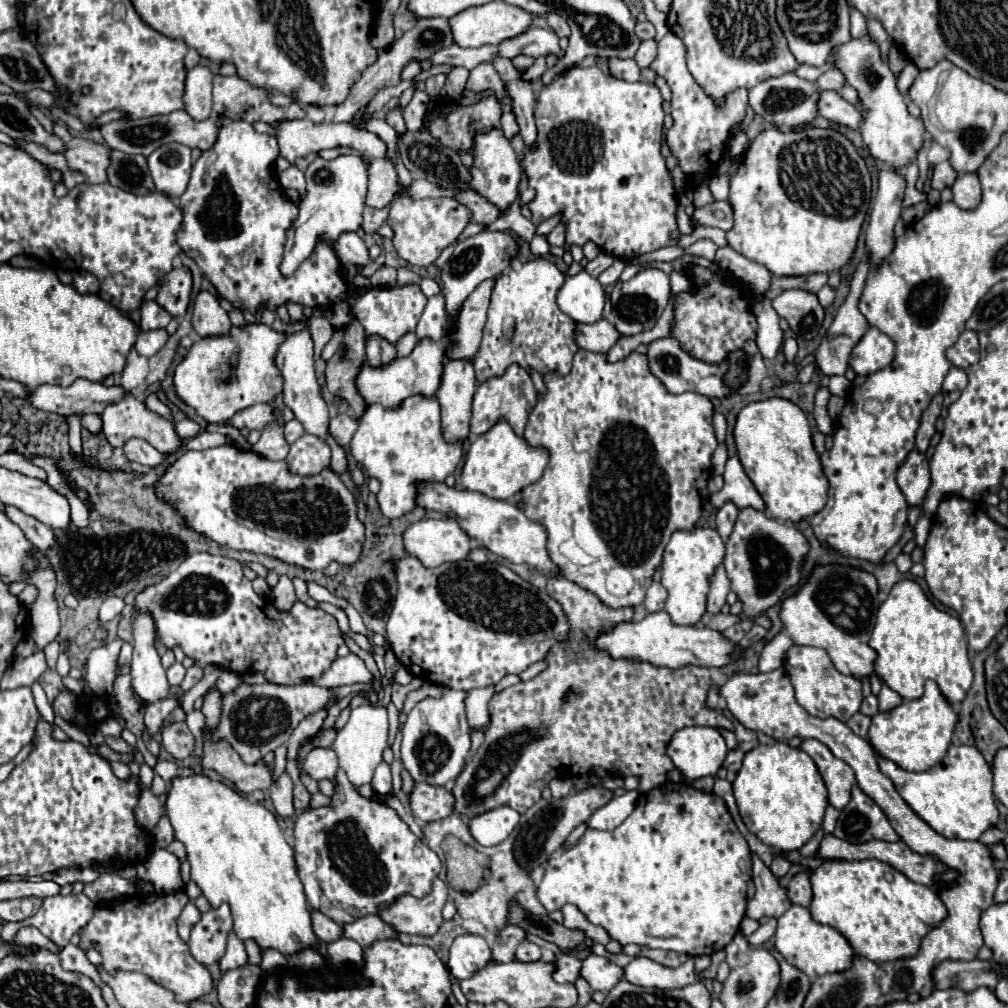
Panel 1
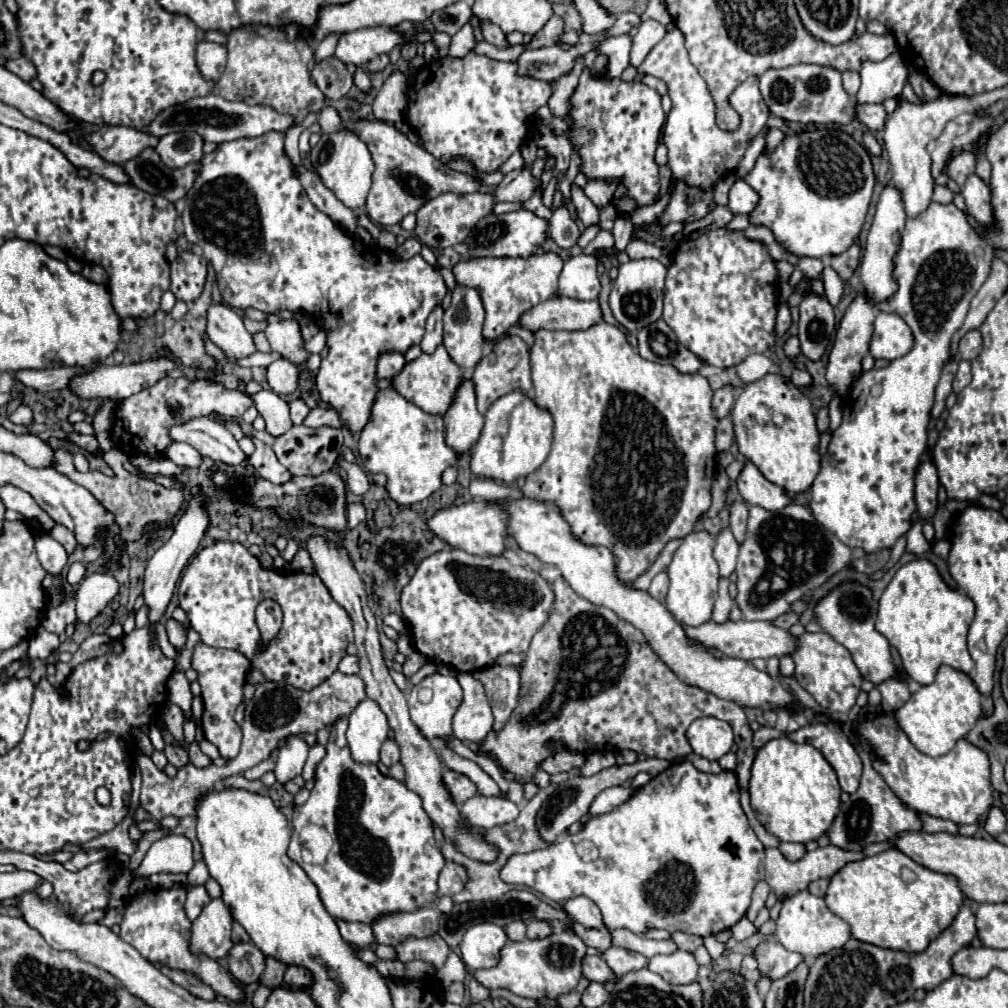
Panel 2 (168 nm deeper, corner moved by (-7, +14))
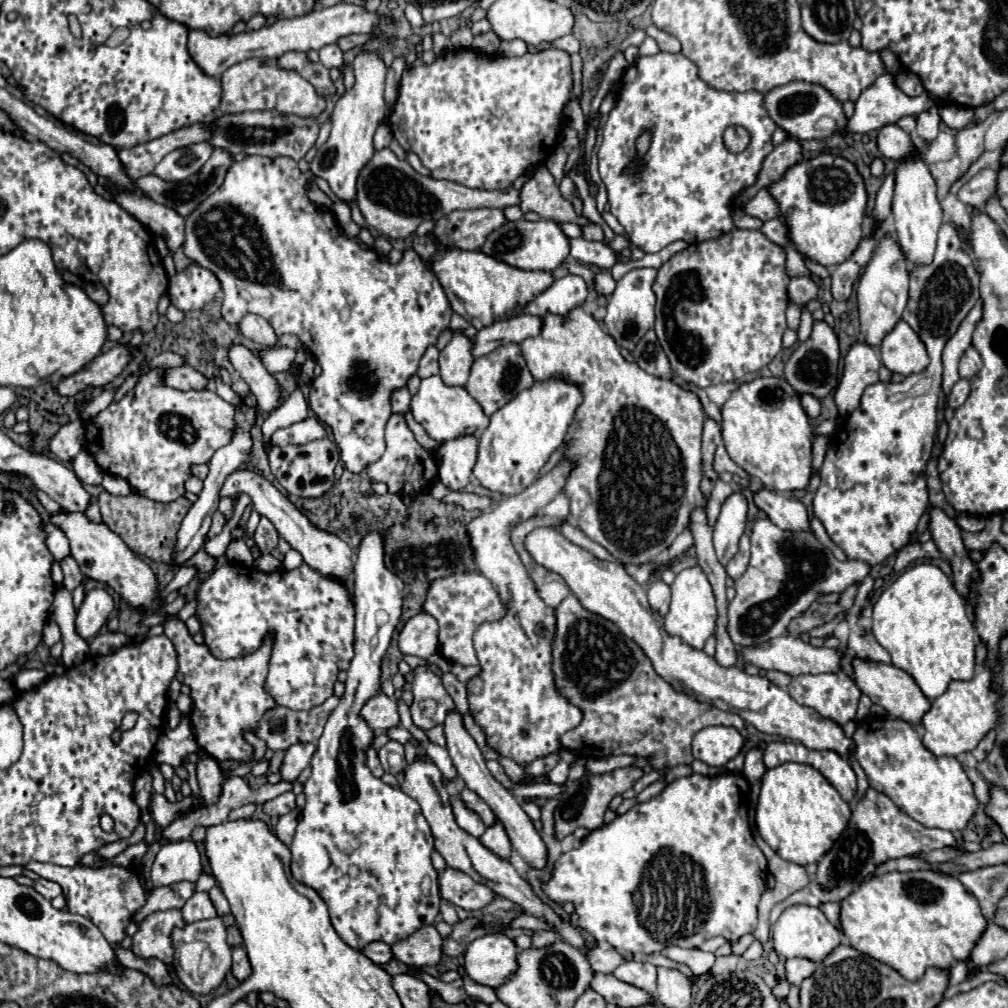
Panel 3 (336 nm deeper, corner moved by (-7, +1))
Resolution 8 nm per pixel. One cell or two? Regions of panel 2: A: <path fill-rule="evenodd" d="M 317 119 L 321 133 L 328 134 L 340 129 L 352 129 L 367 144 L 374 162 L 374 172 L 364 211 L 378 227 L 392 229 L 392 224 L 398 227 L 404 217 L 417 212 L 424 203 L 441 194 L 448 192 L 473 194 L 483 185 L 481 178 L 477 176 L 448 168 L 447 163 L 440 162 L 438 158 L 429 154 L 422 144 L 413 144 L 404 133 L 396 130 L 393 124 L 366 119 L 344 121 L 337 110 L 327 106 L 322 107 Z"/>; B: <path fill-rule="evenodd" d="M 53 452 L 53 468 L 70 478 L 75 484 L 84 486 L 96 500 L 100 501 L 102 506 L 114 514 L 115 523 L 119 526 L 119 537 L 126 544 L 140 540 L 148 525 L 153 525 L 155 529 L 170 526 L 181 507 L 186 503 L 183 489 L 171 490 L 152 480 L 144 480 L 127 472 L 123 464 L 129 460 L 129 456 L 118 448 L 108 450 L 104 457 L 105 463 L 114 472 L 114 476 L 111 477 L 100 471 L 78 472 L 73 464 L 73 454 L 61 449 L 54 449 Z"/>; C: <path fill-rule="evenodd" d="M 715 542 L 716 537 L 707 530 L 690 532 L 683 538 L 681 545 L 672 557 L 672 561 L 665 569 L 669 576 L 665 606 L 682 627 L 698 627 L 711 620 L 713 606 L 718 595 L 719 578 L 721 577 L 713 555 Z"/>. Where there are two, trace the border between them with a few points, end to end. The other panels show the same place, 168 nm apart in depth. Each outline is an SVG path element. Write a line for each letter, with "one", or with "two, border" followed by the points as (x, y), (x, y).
A: one
B: one
C: one

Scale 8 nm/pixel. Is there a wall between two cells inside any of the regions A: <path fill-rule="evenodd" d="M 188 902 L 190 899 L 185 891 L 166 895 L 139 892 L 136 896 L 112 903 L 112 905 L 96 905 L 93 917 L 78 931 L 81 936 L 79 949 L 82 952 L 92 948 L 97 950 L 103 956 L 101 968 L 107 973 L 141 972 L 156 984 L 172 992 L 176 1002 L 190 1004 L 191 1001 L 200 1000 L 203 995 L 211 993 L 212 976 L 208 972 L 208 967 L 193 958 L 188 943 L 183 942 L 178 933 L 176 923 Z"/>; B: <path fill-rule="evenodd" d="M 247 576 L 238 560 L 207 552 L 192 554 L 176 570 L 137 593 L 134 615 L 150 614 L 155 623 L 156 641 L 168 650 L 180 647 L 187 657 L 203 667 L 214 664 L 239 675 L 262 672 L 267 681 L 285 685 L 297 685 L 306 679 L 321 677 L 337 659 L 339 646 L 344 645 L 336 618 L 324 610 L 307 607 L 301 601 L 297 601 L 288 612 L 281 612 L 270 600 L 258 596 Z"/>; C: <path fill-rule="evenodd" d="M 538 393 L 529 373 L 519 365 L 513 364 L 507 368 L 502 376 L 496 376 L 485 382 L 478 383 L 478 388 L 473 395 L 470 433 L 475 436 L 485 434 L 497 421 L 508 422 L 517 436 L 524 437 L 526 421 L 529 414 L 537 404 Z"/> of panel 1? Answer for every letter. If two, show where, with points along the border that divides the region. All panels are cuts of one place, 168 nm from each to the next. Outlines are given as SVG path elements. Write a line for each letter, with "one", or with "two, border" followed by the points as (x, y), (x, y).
A: one
B: one
C: one

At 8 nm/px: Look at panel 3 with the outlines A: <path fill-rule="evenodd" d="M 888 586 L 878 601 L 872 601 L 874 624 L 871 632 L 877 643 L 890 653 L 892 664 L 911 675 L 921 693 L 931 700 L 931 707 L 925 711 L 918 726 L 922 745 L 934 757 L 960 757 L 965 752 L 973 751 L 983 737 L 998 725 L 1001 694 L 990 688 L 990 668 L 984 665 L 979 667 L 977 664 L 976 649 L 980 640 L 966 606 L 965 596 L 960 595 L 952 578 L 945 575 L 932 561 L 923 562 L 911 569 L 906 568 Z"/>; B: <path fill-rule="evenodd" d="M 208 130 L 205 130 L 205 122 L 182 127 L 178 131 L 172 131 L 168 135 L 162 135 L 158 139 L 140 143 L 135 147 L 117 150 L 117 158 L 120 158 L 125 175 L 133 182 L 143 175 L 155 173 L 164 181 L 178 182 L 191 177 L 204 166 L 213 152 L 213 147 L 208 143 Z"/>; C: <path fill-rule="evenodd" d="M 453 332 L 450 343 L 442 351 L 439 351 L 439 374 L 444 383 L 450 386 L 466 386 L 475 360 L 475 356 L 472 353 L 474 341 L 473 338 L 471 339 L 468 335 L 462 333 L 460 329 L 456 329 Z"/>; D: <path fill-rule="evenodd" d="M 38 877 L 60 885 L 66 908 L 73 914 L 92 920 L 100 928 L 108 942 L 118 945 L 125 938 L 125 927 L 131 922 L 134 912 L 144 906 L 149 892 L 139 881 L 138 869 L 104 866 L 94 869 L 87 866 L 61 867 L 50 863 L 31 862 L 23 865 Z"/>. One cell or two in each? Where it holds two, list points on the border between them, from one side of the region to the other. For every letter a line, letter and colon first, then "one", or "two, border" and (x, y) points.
A: two, border (978, 666), (970, 678), (952, 680), (943, 692), (931, 700)
B: two, border (207, 142), (192, 142), (186, 146), (171, 150), (155, 165), (154, 171)
C: one
D: one

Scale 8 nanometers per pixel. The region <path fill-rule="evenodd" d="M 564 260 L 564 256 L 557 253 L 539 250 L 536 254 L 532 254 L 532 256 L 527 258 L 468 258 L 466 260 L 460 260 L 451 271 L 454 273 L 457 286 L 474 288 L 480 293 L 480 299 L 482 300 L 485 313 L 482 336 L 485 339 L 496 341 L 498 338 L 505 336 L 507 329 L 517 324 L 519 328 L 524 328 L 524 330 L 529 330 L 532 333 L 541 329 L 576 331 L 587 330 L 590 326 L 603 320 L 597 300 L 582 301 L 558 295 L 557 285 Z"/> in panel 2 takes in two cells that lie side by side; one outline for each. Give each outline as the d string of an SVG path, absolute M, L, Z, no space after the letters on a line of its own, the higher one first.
M537 251L527 258L509 258L509 257L483 257L483 258L468 258L460 260L452 272L457 286L467 286L476 289L480 293L480 299L484 307L485 319L482 325L482 336L486 339L496 341L498 338L505 336L505 331L510 327L519 323L519 317L525 310L537 306L540 302L547 301L549 298L558 296L557 285L562 271L564 256L554 252Z
M557 296L540 302L519 317L519 328L536 330L587 330L603 317L597 300L582 301Z

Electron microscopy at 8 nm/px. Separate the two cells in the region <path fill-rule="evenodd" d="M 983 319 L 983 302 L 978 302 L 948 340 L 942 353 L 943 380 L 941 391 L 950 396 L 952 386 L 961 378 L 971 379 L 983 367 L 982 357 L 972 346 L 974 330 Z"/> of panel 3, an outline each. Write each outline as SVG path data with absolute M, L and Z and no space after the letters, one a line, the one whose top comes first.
M978 302L966 315L964 322L960 323L956 334L948 340L942 353L943 380L941 391L950 396L952 386L961 379L959 374L959 361L968 347L972 346L974 330L983 319L983 302Z
M973 346L968 347L959 361L959 374L961 378L971 379L983 367L982 357Z

